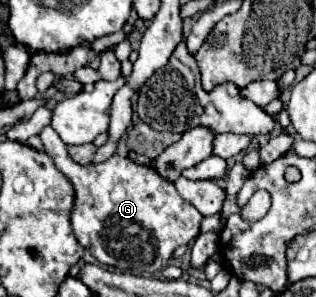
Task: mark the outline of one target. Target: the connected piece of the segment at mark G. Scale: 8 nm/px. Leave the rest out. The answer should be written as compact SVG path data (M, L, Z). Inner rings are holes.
M45 126L39 136L53 164L73 184L73 234L101 264L133 274L153 274L167 266L177 247L190 242L190 235L199 234L203 220L199 210L185 202L175 186L163 180L151 166L139 166L123 156L79 166L69 158L67 144L63 144L51 126Z

